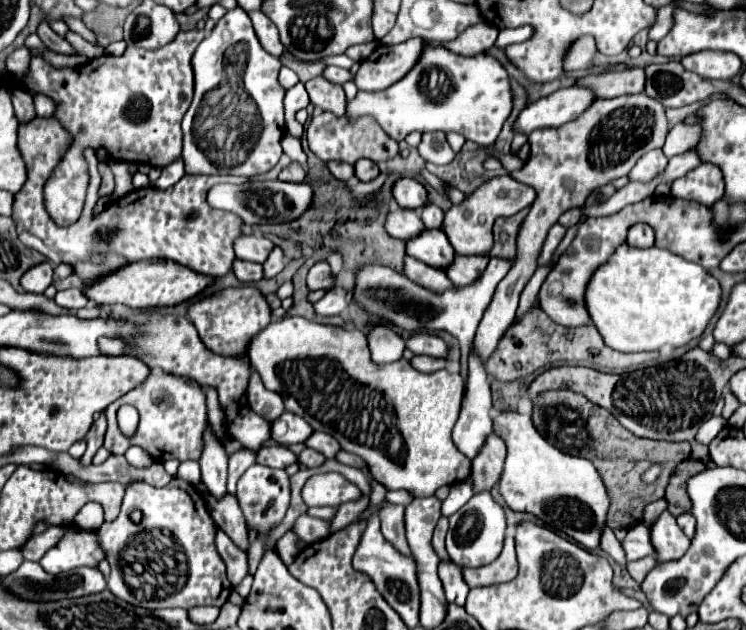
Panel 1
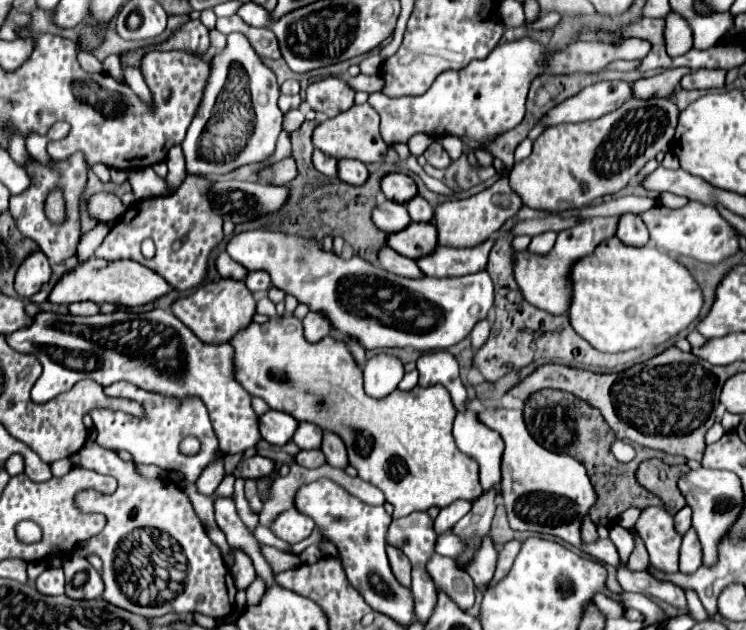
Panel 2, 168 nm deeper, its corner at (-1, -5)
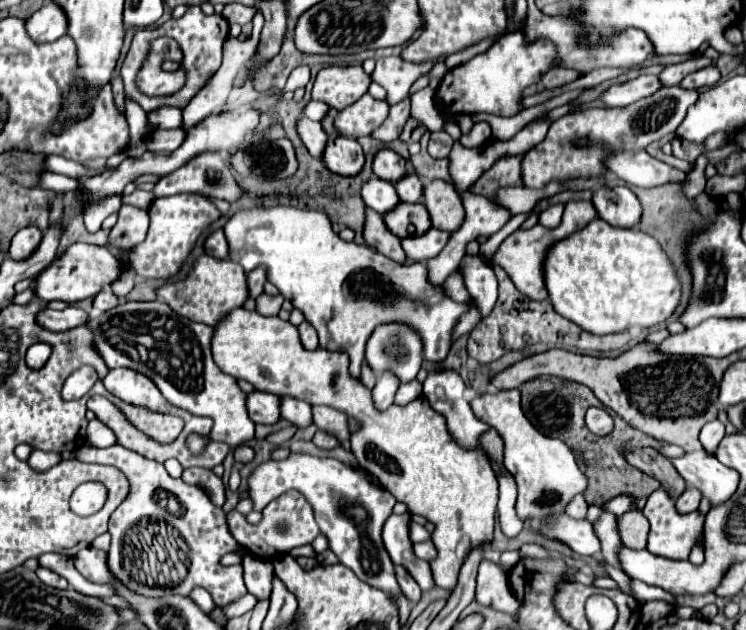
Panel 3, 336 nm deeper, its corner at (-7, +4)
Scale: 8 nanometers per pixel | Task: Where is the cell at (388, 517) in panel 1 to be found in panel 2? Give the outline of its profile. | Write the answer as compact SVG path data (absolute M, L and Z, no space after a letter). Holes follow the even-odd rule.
M386 547L386 553L388 553L390 567L392 567L392 573L396 575L396 579L402 585L410 587L410 563L408 563L408 557L402 551L396 551L396 547Z

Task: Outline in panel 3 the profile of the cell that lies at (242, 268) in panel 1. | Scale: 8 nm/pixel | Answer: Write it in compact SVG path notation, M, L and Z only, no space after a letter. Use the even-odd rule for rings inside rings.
M214 230L206 240L204 240L204 250L206 254L214 258L228 258L228 244L224 238L222 230Z

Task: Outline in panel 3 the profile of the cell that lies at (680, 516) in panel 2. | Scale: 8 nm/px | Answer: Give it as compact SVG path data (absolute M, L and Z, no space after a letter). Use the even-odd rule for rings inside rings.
M686 488L678 498L676 498L676 510L680 514L688 514L692 510L698 510L698 504L700 504L700 490L694 490L694 488Z

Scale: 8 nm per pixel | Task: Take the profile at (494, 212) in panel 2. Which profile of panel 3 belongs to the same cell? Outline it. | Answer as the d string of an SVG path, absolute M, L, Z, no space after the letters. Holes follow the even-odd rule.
M432 180L432 182L424 184L422 204L430 212L432 226L438 230L454 232L464 222L462 200L450 182Z

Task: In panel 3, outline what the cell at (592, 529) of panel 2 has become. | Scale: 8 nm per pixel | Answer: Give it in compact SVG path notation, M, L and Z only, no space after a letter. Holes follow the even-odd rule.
M576 494L570 500L570 506L566 506L566 514L572 518L586 518L586 510L588 510L588 504L582 494Z

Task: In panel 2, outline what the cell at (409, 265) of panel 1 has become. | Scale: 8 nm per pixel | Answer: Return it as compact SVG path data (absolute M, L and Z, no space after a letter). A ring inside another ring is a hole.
M384 247L380 249L380 265L384 269L388 269L390 273L394 275L400 275L400 277L408 277L408 279L420 279L420 277L426 277L420 267L416 267L416 263L408 257L402 257L400 253L396 253L394 249L390 247Z

